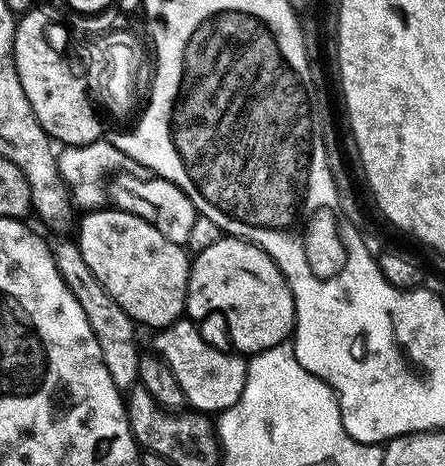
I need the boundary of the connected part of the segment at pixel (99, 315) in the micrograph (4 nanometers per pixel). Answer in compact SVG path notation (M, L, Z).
M76 242L53 243L51 247L53 260L57 263L59 273L75 295L75 301L83 307L83 313L87 313L87 325L91 325L91 333L95 333L95 341L99 341L99 349L103 353L103 365L107 365L107 373L111 373L111 381L122 389L128 389L138 382L139 361L141 355L135 347L133 330L135 324L132 317L110 297L99 285L99 281L83 261L83 255L78 249Z

